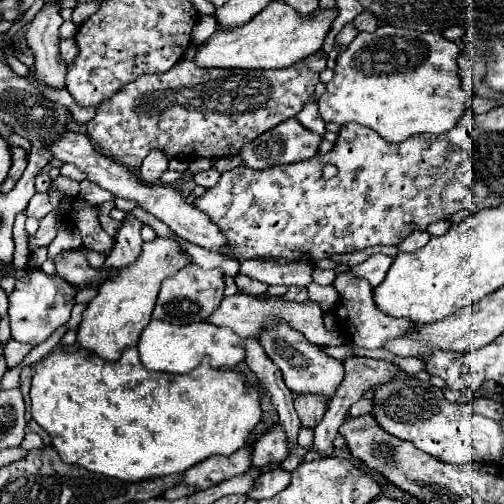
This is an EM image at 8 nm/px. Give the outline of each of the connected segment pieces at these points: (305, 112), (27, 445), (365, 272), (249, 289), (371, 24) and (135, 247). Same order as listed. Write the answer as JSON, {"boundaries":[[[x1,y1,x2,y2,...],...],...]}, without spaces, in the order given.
{"boundaries":[[[305,104,305,108,295,116,303,128,309,128,311,132,317,132,319,136,325,136,325,124,317,112,317,104]],[[27,430,27,432,25,432,25,438,23,438,23,442,21,442,21,448,33,450,33,448,41,448,41,446,45,446,43,440,41,440,41,436,37,436,35,432]],[[373,254,365,262,349,268,349,274,357,276,361,280,367,280,371,284,371,288,377,288,383,282,387,270,391,268,391,262,393,262,393,258,387,254]],[[243,274,235,276,235,284,237,284,241,294,263,294,263,292,267,292,267,284,253,280,249,276,243,276]],[[361,12,351,24,353,24,357,30,365,30,365,32,375,32,375,28,377,28,377,20,373,18,371,12]],[[125,216,125,224,117,234,117,242,105,262,105,266,109,268,127,268,129,264,137,262,137,258,141,256,141,248,143,248,143,240,139,236,141,230,141,222,137,218,129,218]]]}

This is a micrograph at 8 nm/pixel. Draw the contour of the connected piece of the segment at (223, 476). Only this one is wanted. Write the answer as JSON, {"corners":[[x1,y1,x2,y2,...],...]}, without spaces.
{"corners":[[251,446,241,448,241,452,235,452,233,456,211,456,209,460,189,468,189,472,183,472,183,484,201,492,233,476,241,476,251,468,249,456]]}

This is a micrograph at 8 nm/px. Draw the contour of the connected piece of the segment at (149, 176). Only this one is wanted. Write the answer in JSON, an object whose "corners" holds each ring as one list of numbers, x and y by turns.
{"corners":[[151,152,151,154,143,160,143,164,141,164,141,170,139,170,141,180,147,182,147,184,159,182,161,174,167,170,167,162,169,162,169,158,165,158,165,154,161,154,161,152]]}

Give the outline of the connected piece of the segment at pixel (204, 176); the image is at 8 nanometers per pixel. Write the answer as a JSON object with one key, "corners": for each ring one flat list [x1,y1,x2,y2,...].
{"corners":[[211,168,211,170,205,170,205,172,197,172,197,174,193,176,193,182,199,184,199,186,203,186,203,188,211,188,211,186,217,184,219,176,221,176,221,174,219,174,215,168]]}

